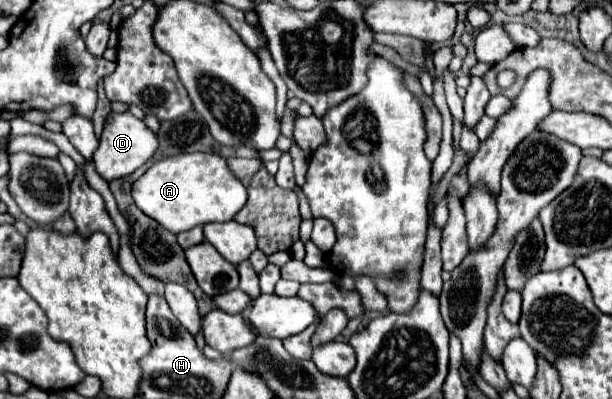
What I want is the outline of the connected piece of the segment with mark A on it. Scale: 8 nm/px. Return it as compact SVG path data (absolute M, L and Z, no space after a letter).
M180 153L156 161L132 183L136 207L174 235L210 221L230 221L246 203L246 187L228 171L226 159L216 153Z

